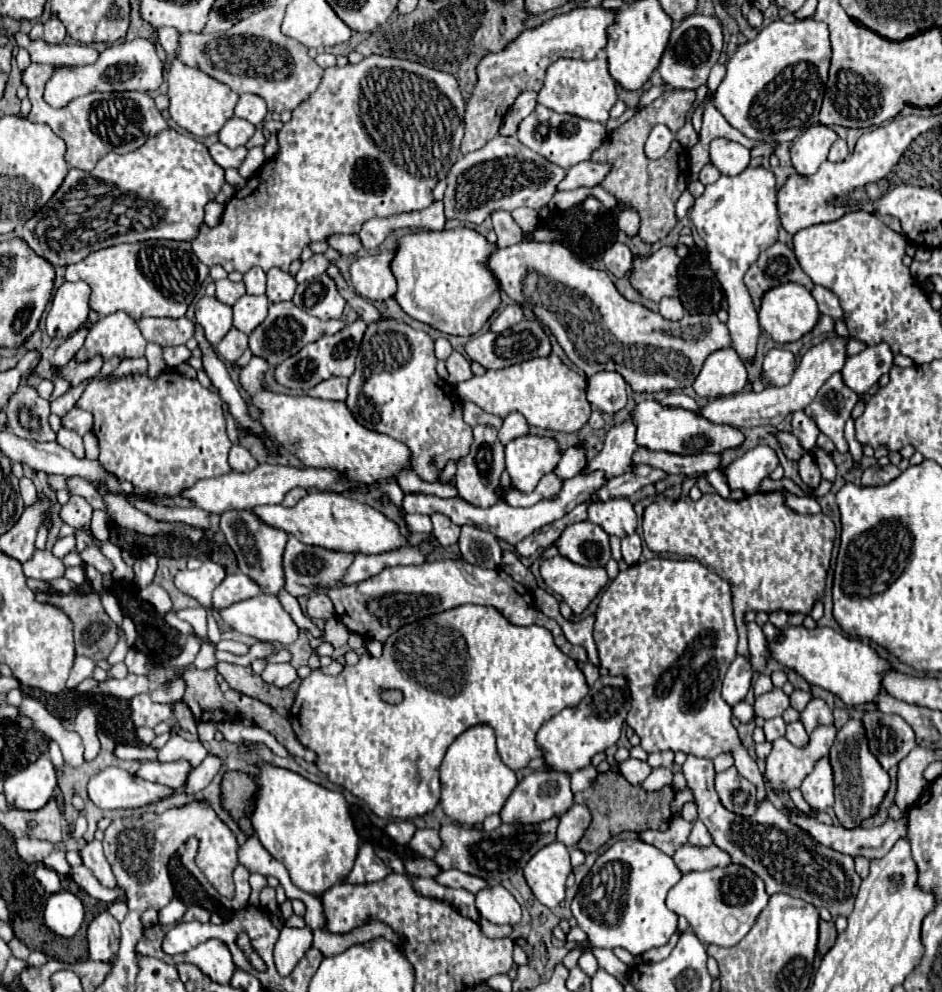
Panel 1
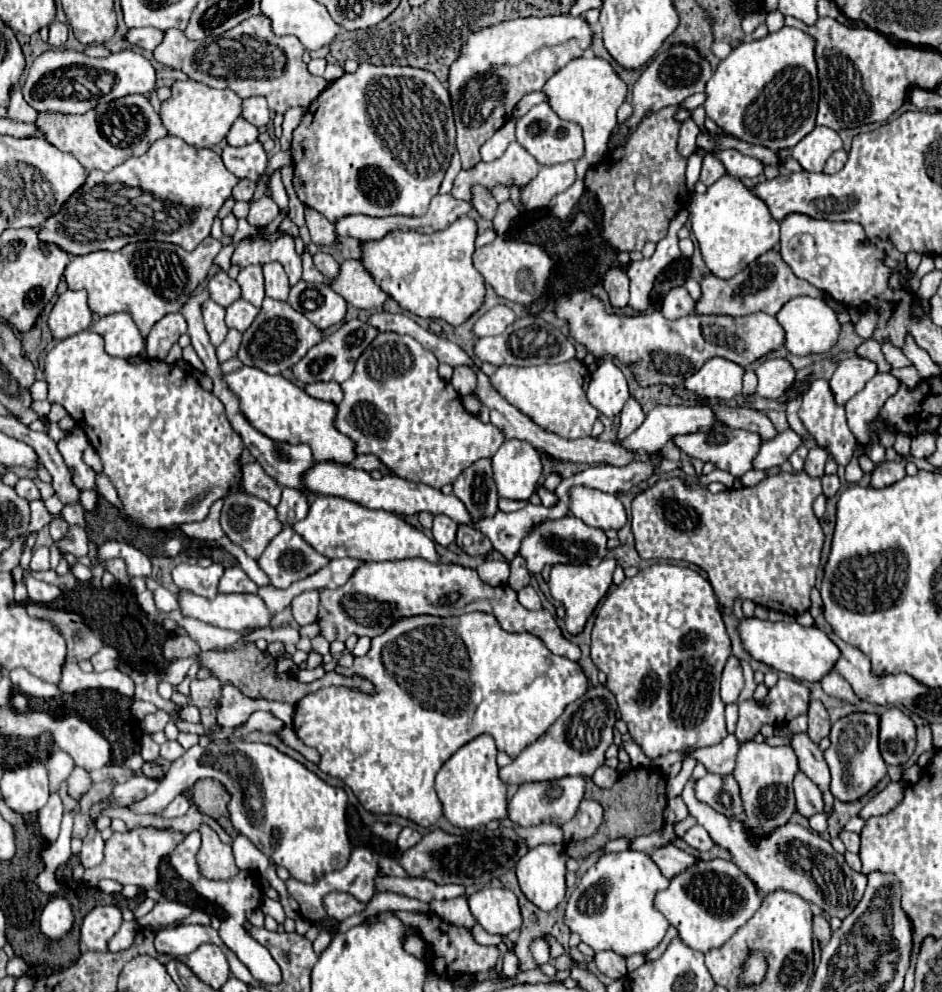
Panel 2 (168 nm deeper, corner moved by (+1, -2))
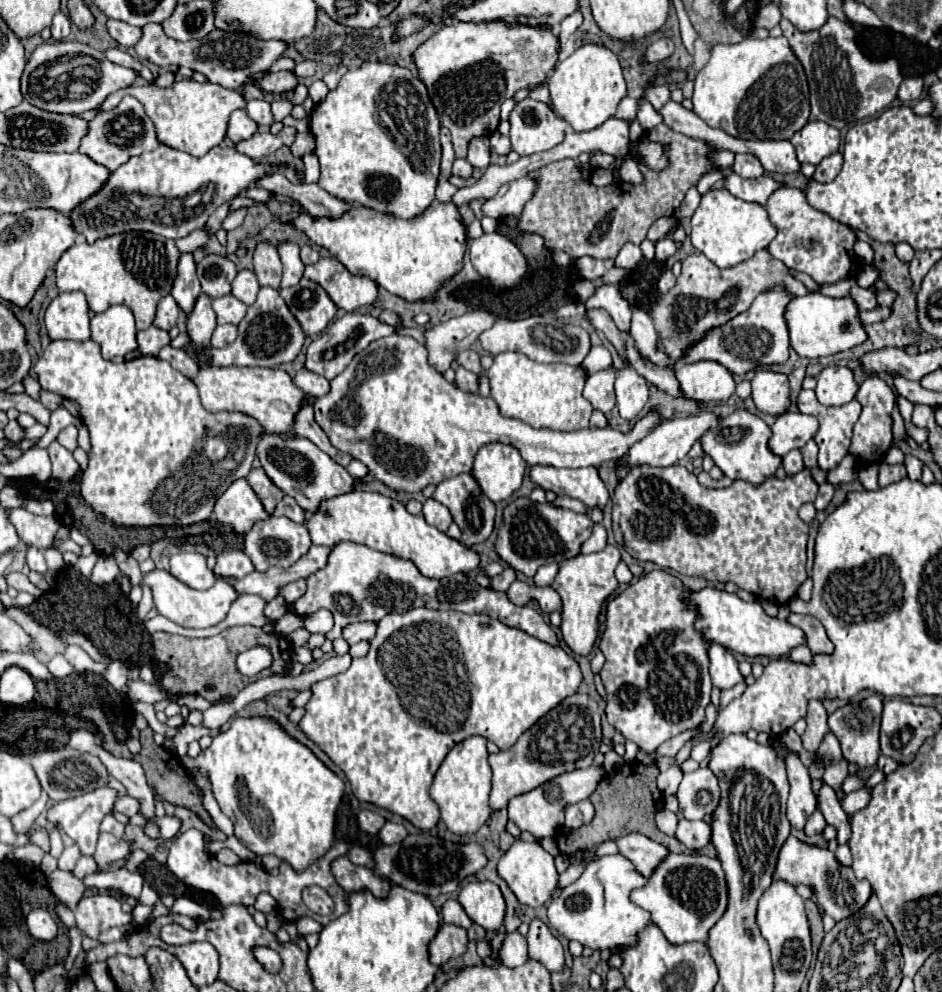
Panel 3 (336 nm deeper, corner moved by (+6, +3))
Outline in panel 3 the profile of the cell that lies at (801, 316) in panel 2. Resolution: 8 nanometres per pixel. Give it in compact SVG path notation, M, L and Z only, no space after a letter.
M805 294L799 298L793 298L785 312L785 320L789 324L791 334L791 348L799 356L807 358L819 358L819 356L831 356L843 350L849 350L853 346L859 346L867 340L865 326L859 318L859 308L853 298L829 298L823 294Z

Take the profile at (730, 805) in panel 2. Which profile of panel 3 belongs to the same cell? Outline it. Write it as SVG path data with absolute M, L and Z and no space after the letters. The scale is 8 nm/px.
M699 768L683 776L677 790L679 812L683 818L701 820L703 816L711 814L713 808L717 808L717 800L717 778L713 776L713 772L709 772L709 768Z

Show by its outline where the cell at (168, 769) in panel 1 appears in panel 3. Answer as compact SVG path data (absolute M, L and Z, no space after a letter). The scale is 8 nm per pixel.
M97 788L77 798L53 804L47 810L47 820L59 826L67 836L71 836L85 856L93 856L99 836L99 824L103 816L111 812L115 800L117 792L113 788Z

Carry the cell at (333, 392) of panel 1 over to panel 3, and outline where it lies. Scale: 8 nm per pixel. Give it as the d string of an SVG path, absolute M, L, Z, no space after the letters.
M301 368L295 376L293 376L293 384L297 388L301 388L307 396L313 396L313 398L319 398L319 396L325 396L329 392L329 380L307 370L307 368Z

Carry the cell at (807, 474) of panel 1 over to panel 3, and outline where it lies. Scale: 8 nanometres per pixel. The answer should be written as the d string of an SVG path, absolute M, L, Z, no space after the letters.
M809 440L805 444L805 448L801 448L801 454L803 454L803 460L805 460L807 468L817 466L817 444L815 444L815 440Z

